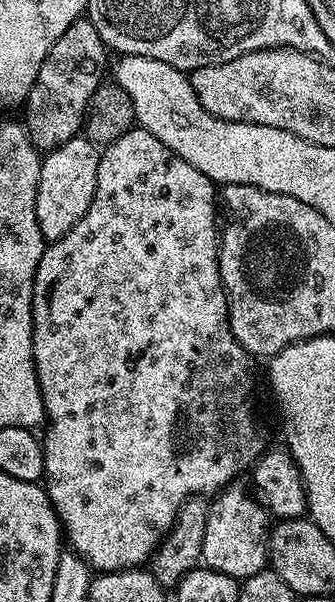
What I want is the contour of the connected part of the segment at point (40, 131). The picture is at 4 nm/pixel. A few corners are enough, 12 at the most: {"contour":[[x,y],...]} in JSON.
{"contour":[[86,16],[52,44],[24,103],[38,151],[79,137],[108,70]]}

